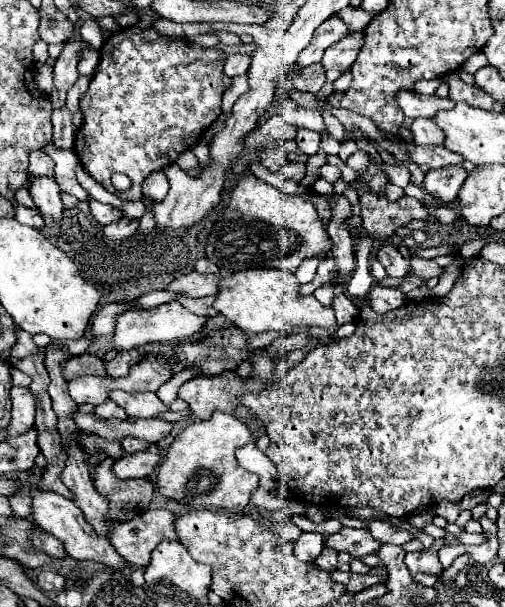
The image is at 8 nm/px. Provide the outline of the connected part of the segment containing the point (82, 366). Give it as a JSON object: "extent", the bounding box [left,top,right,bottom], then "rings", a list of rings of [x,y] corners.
{"extent":[64,354,108,380],"rings":[[[82,354],[82,356],[72,356],[66,364],[64,364],[64,378],[72,380],[78,376],[108,376],[108,372],[104,370],[104,360],[92,354]]]}

